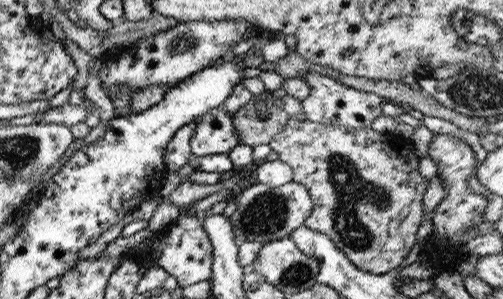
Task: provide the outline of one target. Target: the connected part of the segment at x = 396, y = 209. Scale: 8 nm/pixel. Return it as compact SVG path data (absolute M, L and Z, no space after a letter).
M285 95L281 97L283 101L283 111L287 115L286 124L280 132L277 132L267 144L271 150L278 154L278 159L285 162L293 172L291 180L295 183L300 183L306 188L309 197L312 199L312 210L304 219L303 225L306 228L312 229L316 232L324 233L329 240L338 248L357 269L364 272L369 272L375 275L381 275L385 272L397 269L402 260L406 258L408 252L412 249L415 243L416 228L421 222L422 214L422 194L428 186L428 181L422 177L417 171L418 158L414 154L402 156L402 153L396 147L396 140L392 134L383 134L372 130L370 127L362 128L346 128L345 126L324 126L317 122L310 122L309 120L298 120L296 115L301 112L302 106L300 102L291 96Z

